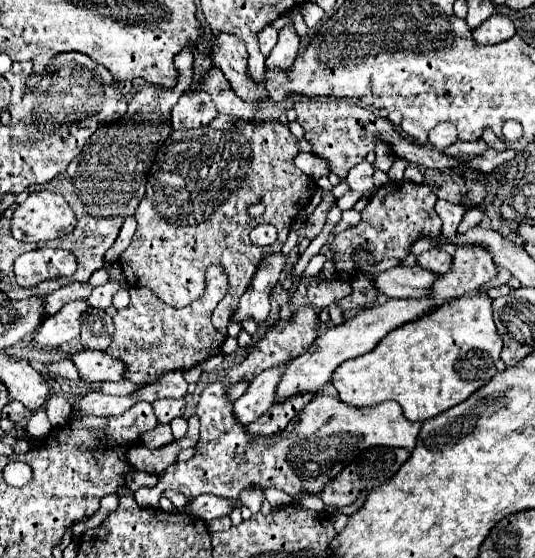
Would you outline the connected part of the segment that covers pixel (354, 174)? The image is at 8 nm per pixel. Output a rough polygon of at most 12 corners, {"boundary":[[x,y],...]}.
{"boundary":[[367,161],[355,165],[345,181],[351,191],[371,193],[373,167]]}

